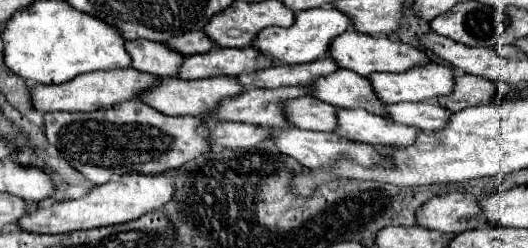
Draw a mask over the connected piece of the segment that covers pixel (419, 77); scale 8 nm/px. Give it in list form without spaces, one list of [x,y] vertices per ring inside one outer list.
[[[429,64],[417,70],[409,70],[405,74],[377,72],[371,74],[369,80],[373,84],[375,94],[385,104],[397,102],[425,102],[441,96],[449,96],[455,88],[457,70],[453,66]]]

